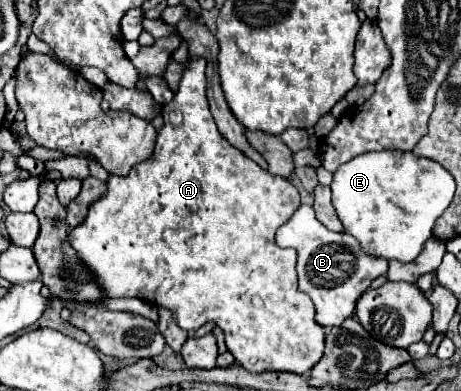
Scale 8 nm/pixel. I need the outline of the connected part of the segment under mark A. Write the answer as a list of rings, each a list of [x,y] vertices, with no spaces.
[[[191,59],[189,61],[189,65],[187,65],[187,69],[181,77],[179,91],[175,93],[175,99],[171,103],[163,105],[162,117],[163,119],[168,117],[173,125],[165,119],[165,127],[159,131],[153,155],[149,159],[133,165],[129,175],[123,175],[123,177],[111,175],[109,181],[107,181],[107,193],[101,199],[97,199],[95,203],[91,203],[85,221],[79,223],[75,229],[71,229],[69,243],[75,247],[77,259],[93,275],[95,283],[101,287],[101,291],[107,297],[139,297],[139,299],[143,299],[151,305],[167,307],[173,313],[177,313],[179,327],[189,331],[189,333],[197,331],[207,321],[215,321],[225,333],[227,349],[235,355],[235,361],[239,365],[243,365],[247,371],[257,371],[257,373],[259,371],[293,371],[293,373],[301,373],[301,375],[309,373],[311,367],[323,357],[325,327],[321,327],[315,321],[315,311],[313,311],[311,299],[297,289],[297,271],[295,271],[297,253],[293,249],[281,249],[275,243],[275,231],[301,205],[299,191],[291,185],[289,179],[279,177],[279,175],[271,175],[269,171],[261,169],[247,155],[241,155],[241,151],[237,151],[237,147],[229,147],[229,141],[223,135],[219,135],[215,119],[213,119],[209,105],[207,105],[207,97],[205,97],[205,59]]]

